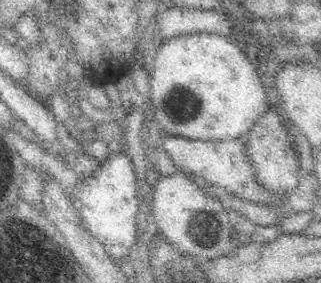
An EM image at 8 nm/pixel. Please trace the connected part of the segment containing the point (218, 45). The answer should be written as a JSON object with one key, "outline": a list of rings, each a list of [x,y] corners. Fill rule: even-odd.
{"outline":[[[186,35],[159,45],[153,52],[154,69],[150,73],[151,82],[146,88],[151,93],[154,106],[154,119],[162,133],[178,135],[191,140],[216,140],[245,138],[254,128],[258,119],[268,109],[266,105],[266,89],[258,77],[254,63],[244,54],[236,43],[220,35]]]}

